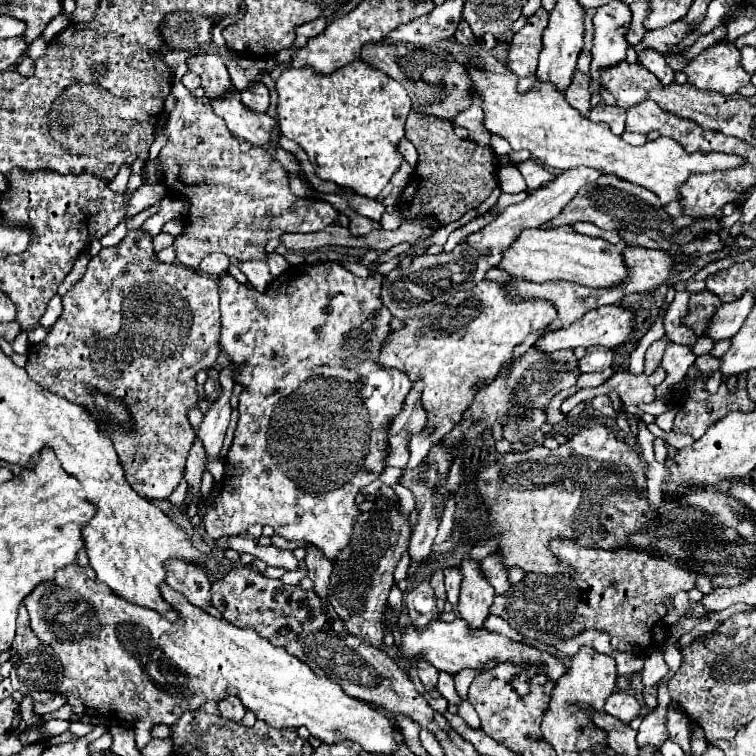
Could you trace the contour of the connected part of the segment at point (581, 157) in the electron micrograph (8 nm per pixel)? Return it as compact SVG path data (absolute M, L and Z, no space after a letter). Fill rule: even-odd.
M452 45L454 57L468 67L472 77L474 97L482 99L484 123L490 133L504 137L514 151L528 149L534 159L542 161L542 165L552 169L574 169L574 167L594 167L602 175L624 177L624 181L632 181L634 185L646 187L658 195L660 203L666 205L670 201L680 199L680 189L688 181L690 175L710 173L710 171L732 171L744 165L744 157L724 155L724 153L686 153L678 141L672 137L658 137L654 141L646 141L640 147L626 143L622 137L612 135L608 125L592 123L584 115L580 115L572 105L568 105L564 93L556 89L556 85L548 85L538 81L530 93L520 93L516 89L516 75L504 67L490 51L472 53L464 45Z

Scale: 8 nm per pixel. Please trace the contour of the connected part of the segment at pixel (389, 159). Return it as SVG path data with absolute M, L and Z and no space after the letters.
M354 61L330 75L288 67L276 81L276 93L280 131L308 153L316 175L376 199L402 163L398 141L410 113L404 87L364 61Z

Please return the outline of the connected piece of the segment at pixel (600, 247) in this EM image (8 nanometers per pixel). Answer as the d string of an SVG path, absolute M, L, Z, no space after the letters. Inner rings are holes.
M572 227L556 229L524 229L520 237L502 253L498 269L510 273L512 279L528 279L534 283L544 281L568 281L592 289L612 289L628 277L628 265L624 263L622 251L627 246L625 232L620 231L620 243L612 245L600 237L576 233Z

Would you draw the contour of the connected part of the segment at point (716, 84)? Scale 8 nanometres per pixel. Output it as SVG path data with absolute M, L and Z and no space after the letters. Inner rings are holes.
M728 39L706 47L690 59L682 71L688 75L690 85L724 95L738 93L740 87L750 83L750 73L742 67L740 49Z

